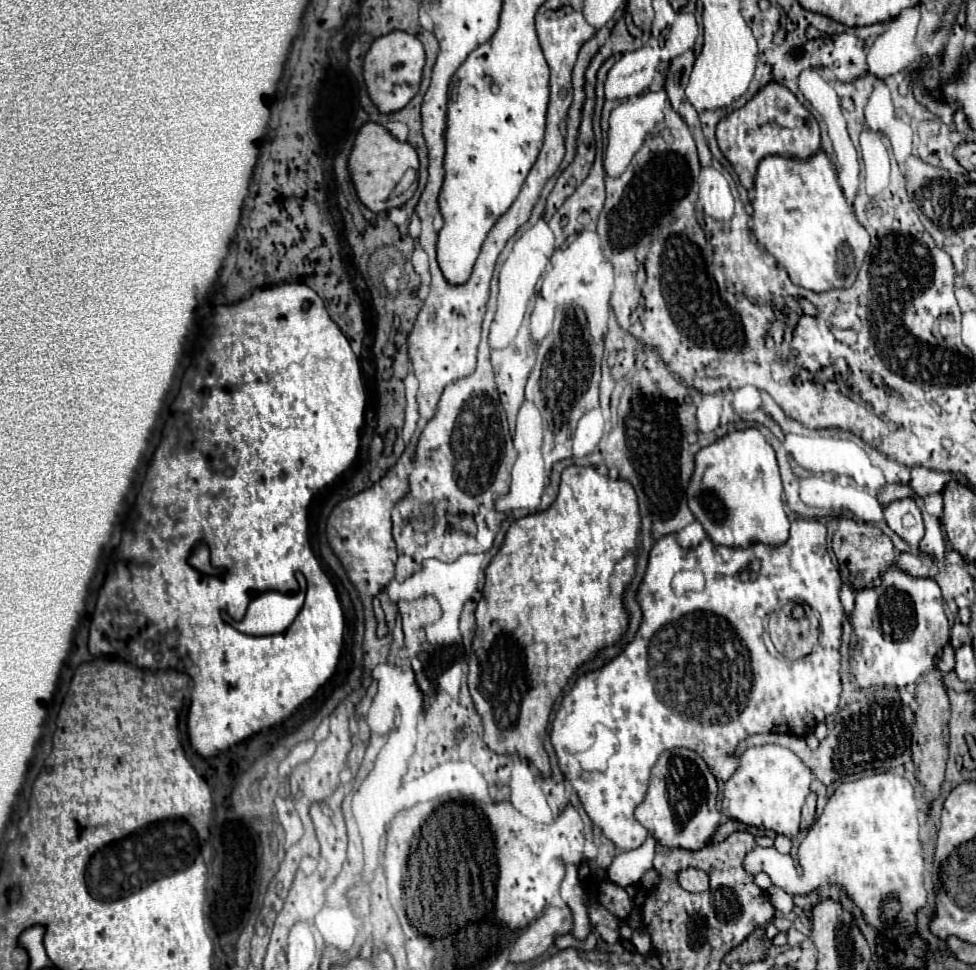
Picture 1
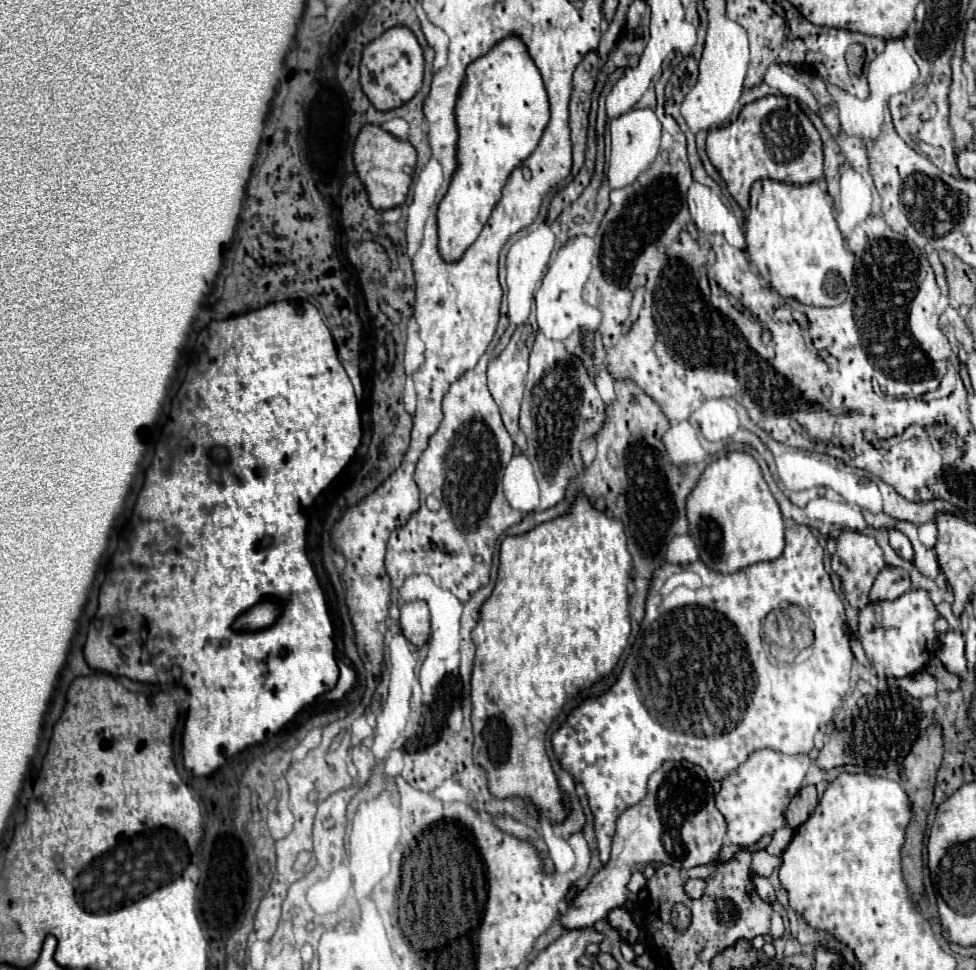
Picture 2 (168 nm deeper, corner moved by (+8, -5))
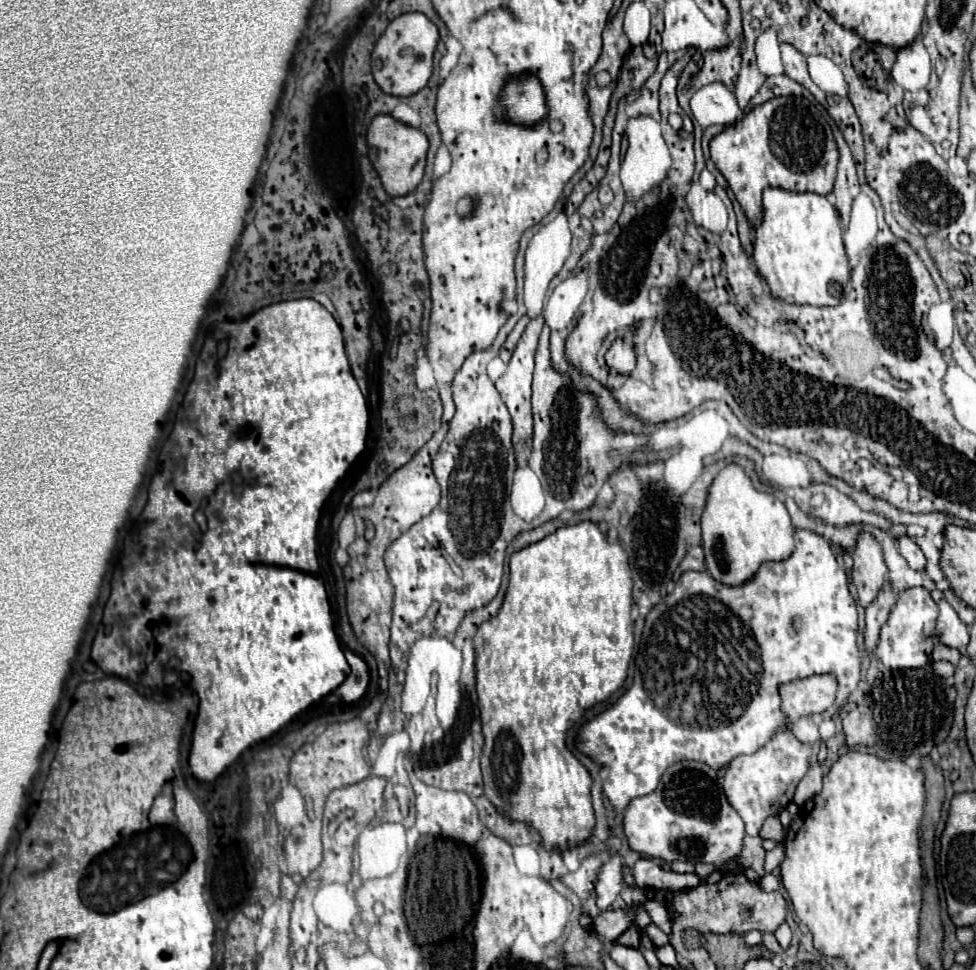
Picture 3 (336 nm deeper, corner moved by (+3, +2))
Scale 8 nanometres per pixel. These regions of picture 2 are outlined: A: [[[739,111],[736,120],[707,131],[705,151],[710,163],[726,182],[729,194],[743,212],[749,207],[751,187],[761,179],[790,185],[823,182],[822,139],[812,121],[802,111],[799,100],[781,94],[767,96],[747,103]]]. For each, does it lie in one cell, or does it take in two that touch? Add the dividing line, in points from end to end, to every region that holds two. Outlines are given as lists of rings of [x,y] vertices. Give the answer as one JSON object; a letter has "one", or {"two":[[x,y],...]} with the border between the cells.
{"A":"one"}

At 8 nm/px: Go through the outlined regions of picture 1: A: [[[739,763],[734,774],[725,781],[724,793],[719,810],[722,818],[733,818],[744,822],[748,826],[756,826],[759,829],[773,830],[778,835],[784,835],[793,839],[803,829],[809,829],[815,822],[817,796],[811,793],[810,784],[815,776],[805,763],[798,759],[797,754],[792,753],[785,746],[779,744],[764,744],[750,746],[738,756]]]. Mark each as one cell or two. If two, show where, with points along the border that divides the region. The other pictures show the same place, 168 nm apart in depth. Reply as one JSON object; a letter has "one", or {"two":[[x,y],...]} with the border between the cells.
{"A":{"two":[[811,793],[803,802],[800,810],[800,825],[802,827]]}}

